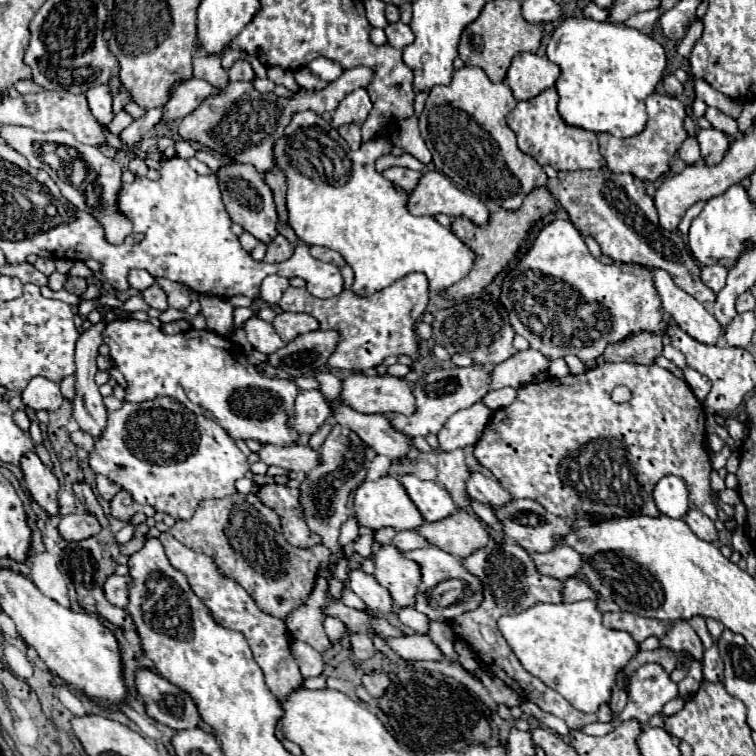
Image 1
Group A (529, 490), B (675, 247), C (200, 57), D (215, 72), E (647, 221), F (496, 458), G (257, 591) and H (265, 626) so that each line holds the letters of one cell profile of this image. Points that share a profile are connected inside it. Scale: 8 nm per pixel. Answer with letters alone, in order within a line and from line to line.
A F
B E
C D
G
H

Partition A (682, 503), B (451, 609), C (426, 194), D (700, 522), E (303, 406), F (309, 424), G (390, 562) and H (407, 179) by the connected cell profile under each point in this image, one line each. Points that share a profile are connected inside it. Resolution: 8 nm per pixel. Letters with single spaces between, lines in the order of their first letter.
A
B
C
D
E F
G
H

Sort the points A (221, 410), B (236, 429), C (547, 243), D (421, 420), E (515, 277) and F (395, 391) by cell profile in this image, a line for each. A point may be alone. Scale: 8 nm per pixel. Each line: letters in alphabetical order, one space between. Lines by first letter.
A B
C E
D
F

